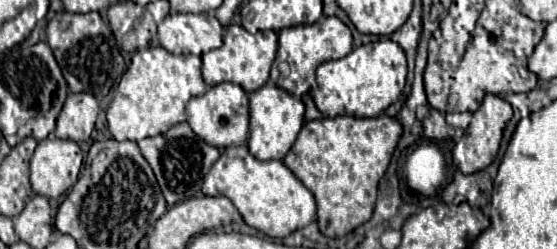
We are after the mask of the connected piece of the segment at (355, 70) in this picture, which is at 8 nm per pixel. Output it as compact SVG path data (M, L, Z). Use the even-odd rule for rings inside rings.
M392 39L374 41L356 47L342 59L326 61L316 71L317 87L311 92L318 111L324 117L378 117L398 101L406 83L406 55Z

